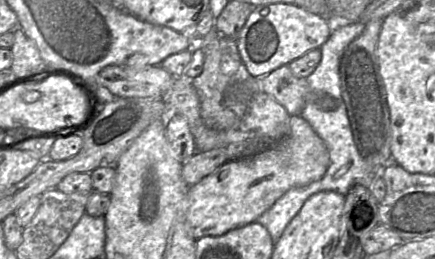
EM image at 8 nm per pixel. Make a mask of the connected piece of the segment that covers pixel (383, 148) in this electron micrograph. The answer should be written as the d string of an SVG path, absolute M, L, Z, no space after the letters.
M370 20L364 24L361 34L348 44L339 60L341 98L352 137L360 156L374 166L385 166L392 161L389 112L376 58L380 27L381 20Z

